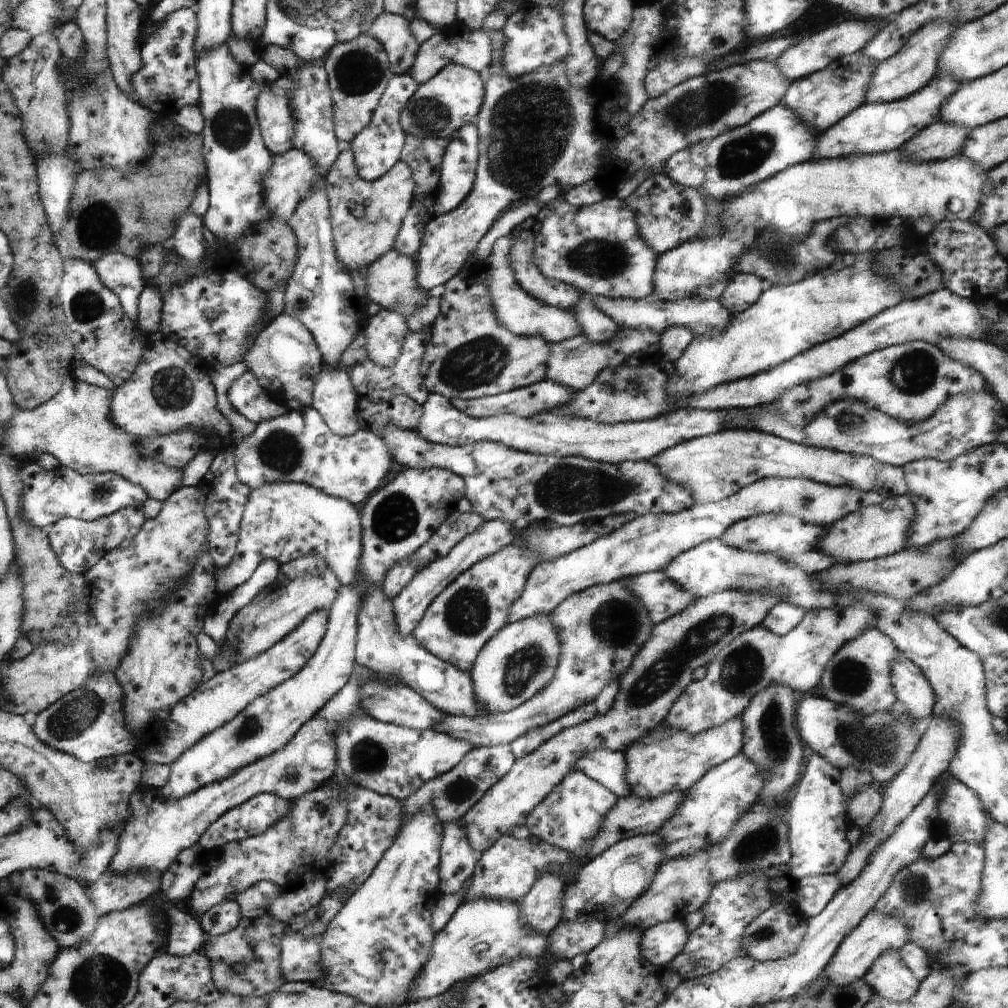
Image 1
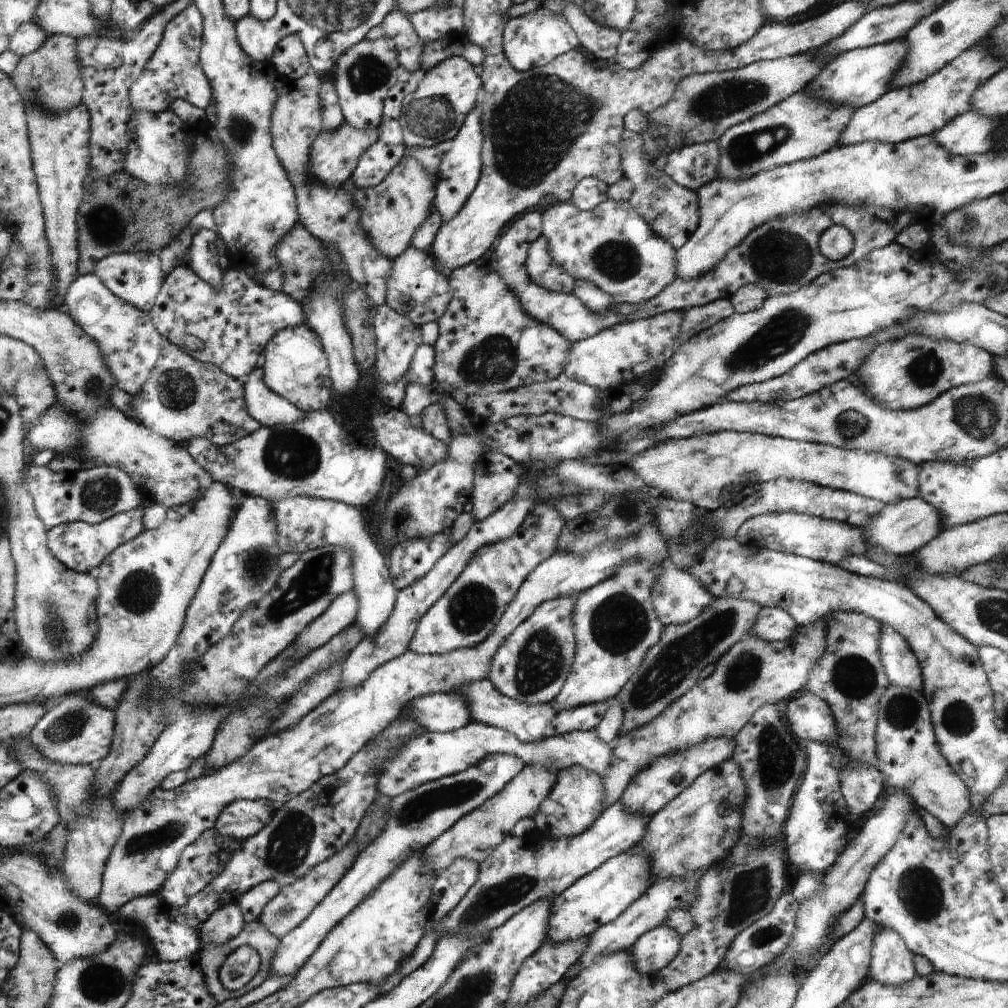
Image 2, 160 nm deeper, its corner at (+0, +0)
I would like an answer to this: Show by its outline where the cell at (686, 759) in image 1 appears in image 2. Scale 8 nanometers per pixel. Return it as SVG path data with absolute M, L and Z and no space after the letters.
M710 739L702 744L685 748L683 751L660 757L649 769L644 769L637 777L630 781L625 794L621 798L622 806L626 811L643 817L653 817L684 792L708 769L714 769L721 762L733 758L736 750L736 739Z

